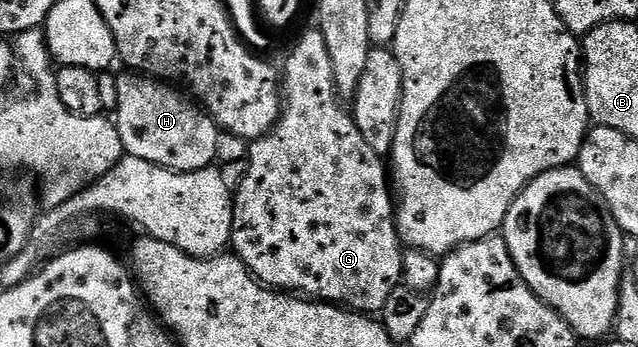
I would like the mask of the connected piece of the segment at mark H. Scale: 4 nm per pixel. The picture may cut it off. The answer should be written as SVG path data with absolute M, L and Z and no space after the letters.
M141 74L126 75L130 76L117 77L119 104L112 116L118 125L125 155L144 158L144 162L171 168L174 172L211 167L218 156L218 125L177 87Z

